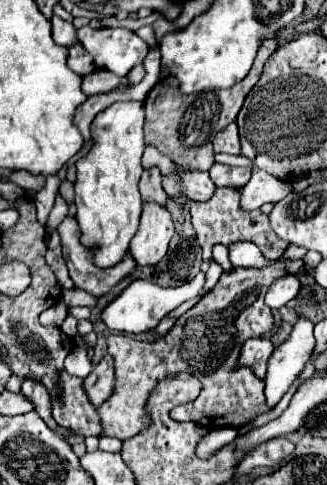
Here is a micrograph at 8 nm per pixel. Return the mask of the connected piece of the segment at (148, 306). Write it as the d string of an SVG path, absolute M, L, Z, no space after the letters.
M199 271L193 281L183 283L181 287L159 287L147 279L133 279L129 287L125 287L103 311L101 319L103 323L113 331L125 331L125 333L147 333L151 331L161 317L165 317L169 311L173 311L177 305L181 305L187 299L197 297L203 291L205 285L205 273Z

